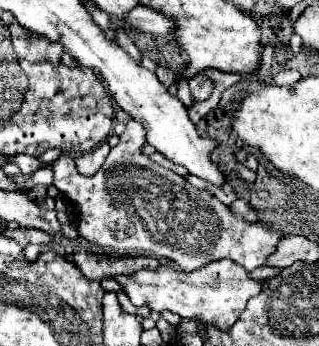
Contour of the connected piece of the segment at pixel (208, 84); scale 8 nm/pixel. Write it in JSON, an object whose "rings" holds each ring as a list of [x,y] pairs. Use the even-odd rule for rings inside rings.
{"rings":[[[198,73],[198,75],[194,75],[194,77],[190,79],[190,91],[192,91],[192,97],[198,99],[198,101],[208,99],[210,93],[212,93],[212,89],[214,89],[212,79],[206,77],[206,75],[202,75],[202,73]]]}

